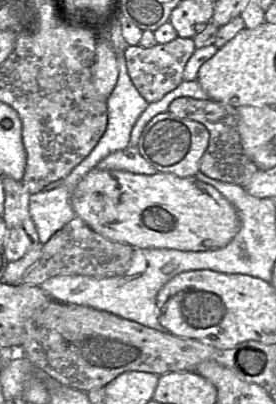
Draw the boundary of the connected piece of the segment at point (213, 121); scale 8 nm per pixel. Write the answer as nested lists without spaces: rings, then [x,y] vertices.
[[[179,97],[169,105],[169,112],[203,124],[209,132],[209,142],[201,160],[199,171],[206,176],[230,184],[245,187],[257,170],[257,166],[245,153],[238,132],[238,112],[236,108],[211,99]]]

